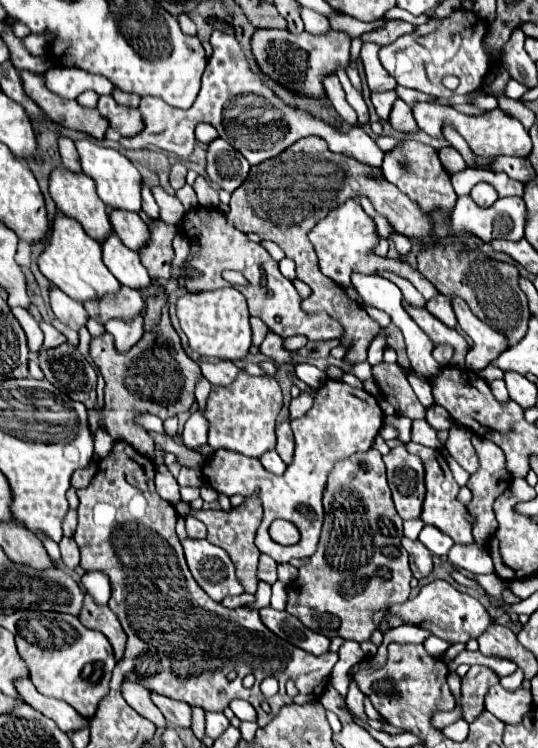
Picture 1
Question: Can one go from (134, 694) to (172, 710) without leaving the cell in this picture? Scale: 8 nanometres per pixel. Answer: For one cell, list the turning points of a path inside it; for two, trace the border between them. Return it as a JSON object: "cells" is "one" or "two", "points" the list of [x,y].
{"cells":"two","points":[[151,692],[150,699],[166,718],[167,726]]}

